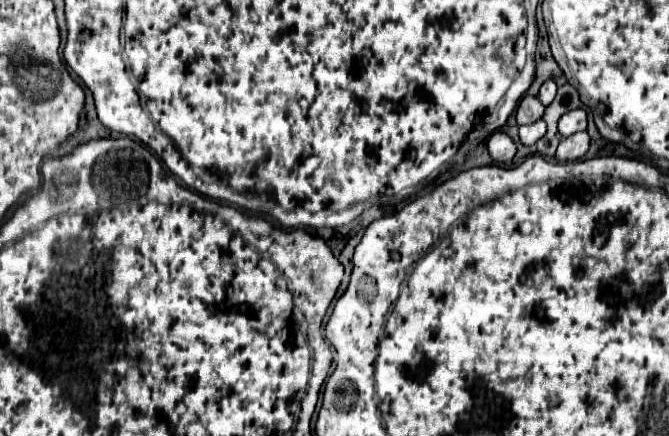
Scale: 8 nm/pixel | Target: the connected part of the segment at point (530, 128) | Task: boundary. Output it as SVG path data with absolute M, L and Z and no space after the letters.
M538 120L538 122L528 124L528 126L520 126L520 142L526 146L536 144L544 134L546 134L546 122L544 120Z

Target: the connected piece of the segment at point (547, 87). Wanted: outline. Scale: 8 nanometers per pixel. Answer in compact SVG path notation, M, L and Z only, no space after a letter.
M554 80L544 82L542 88L540 88L540 94L538 94L540 102L542 102L544 106L548 106L548 104L554 100L554 96L556 96L556 84L554 84Z

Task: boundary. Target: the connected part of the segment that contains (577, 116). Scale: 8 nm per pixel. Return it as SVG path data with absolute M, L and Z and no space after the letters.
M582 108L566 112L558 122L558 132L562 136L572 136L574 132L586 130L586 112Z

